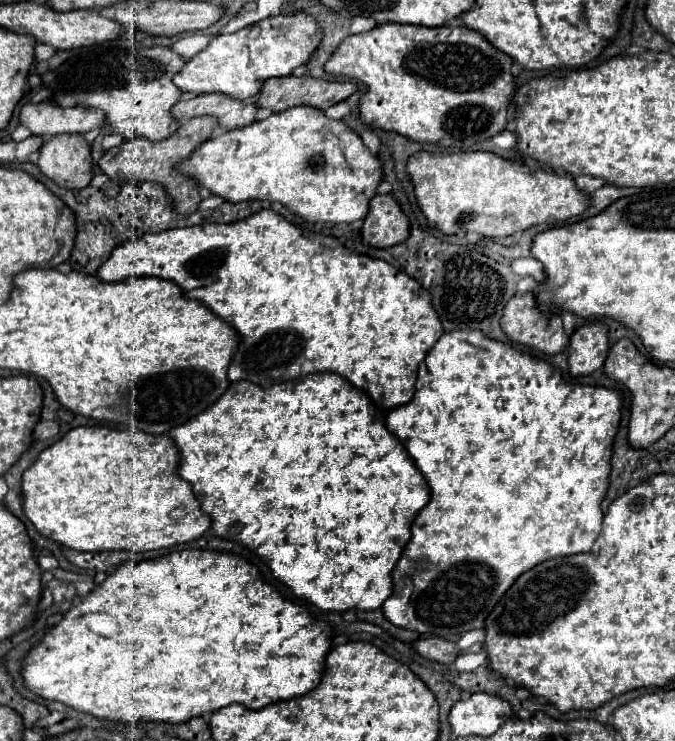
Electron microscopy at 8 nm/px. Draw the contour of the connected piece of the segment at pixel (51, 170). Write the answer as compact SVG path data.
M76 133L50 137L40 149L38 167L60 187L84 189L92 179L90 143Z

